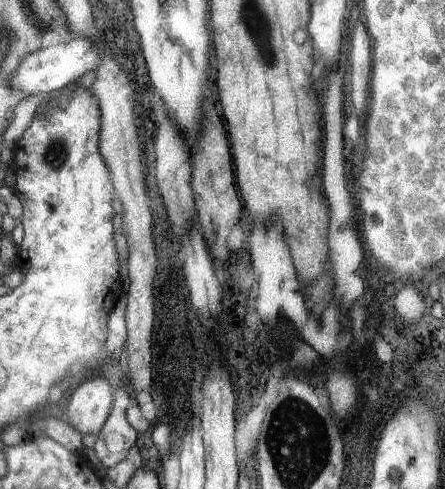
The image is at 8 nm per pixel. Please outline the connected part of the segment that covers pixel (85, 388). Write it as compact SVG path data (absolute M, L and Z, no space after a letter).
M98 374L75 388L64 419L80 435L97 436L111 416L113 387L105 375Z

